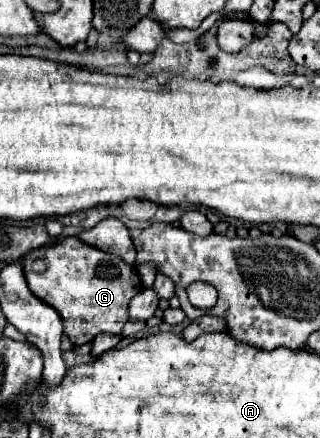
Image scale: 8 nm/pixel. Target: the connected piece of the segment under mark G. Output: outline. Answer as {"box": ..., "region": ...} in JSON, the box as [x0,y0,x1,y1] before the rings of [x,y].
{"box":[22,237,142,345],"region":[[[62,237],[52,245],[28,251],[22,259],[30,291],[54,307],[64,319],[64,333],[74,345],[90,343],[98,333],[118,335],[128,323],[128,303],[140,293],[142,281],[134,265],[102,249],[90,247],[78,237]]]}

